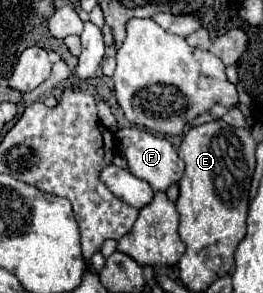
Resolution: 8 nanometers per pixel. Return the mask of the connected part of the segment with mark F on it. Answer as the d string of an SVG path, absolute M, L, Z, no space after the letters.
M129 127L129 129L119 129L115 133L115 143L121 154L127 159L127 169L131 175L147 181L153 191L167 191L171 183L177 183L183 175L183 161L179 159L175 147L165 139L159 137L147 129L139 127Z

